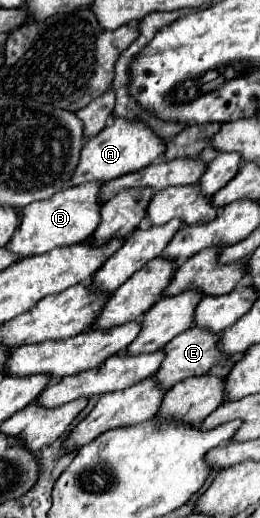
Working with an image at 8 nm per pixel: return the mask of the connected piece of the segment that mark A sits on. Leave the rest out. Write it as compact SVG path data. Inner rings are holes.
M112 119L112 125L106 125L96 137L92 137L84 147L80 161L72 173L72 185L82 185L90 181L112 181L116 177L122 177L126 173L134 173L142 169L144 165L154 163L162 155L162 145L166 145L162 139L158 139L146 125L126 119Z

